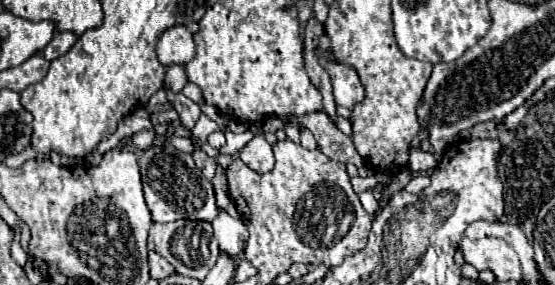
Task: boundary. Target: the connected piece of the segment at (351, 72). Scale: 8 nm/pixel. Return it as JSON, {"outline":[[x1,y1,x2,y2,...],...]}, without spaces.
{"outline":[[321,48,315,50,319,64,329,72,331,76,331,86,333,86,333,96,337,106,353,108,355,104,365,100,365,90,363,84,357,76,357,70,349,64,339,64,333,56,333,52,323,52]]}

